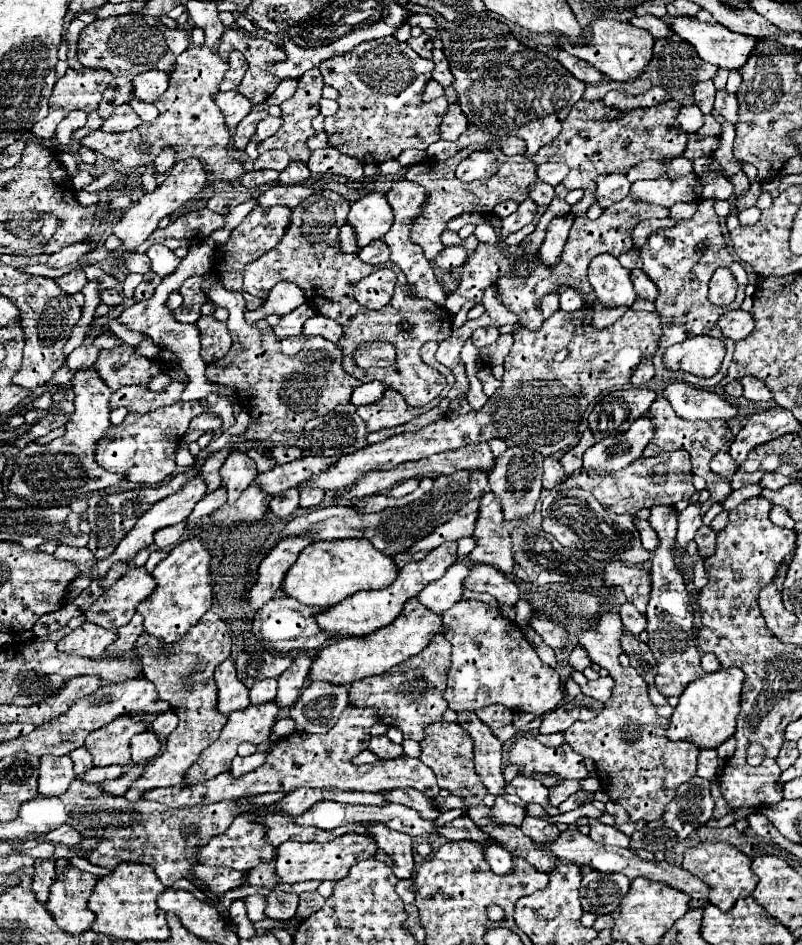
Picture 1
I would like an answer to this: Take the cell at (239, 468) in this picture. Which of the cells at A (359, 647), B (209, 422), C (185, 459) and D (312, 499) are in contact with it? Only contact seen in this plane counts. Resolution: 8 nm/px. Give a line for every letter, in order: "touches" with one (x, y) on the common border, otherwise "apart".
A: apart
B: apart
C: apart
D: apart

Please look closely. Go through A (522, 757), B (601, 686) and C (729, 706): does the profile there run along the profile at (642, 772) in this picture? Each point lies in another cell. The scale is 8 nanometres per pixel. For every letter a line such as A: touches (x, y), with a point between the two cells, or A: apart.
A: touches (573, 750)
B: touches (612, 689)
C: touches (679, 739)

